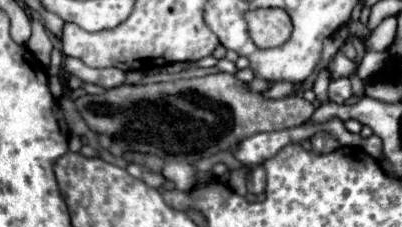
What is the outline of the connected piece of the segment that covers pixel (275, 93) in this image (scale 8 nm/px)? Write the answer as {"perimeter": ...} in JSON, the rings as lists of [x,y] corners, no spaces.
{"perimeter":[[[273,84],[269,90],[265,90],[265,96],[269,98],[285,98],[289,94],[295,94],[297,88],[301,88],[303,84]]]}

